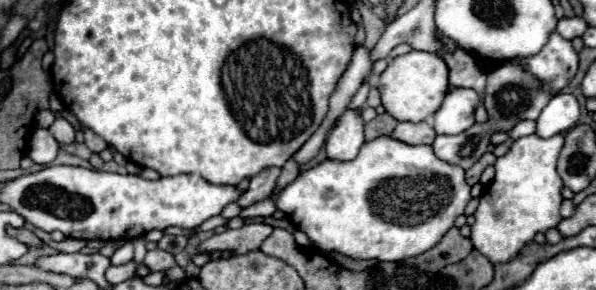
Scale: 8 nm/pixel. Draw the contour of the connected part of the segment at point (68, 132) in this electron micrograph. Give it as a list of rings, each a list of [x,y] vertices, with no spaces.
[[[58,116],[58,118],[54,120],[54,124],[52,124],[52,128],[48,128],[48,130],[50,130],[50,134],[52,134],[60,144],[72,144],[72,142],[74,142],[76,130],[74,130],[72,124],[70,124],[66,118],[62,118],[62,116]]]

